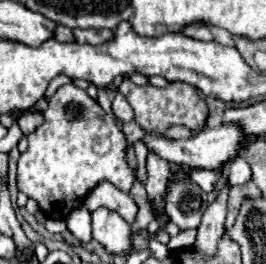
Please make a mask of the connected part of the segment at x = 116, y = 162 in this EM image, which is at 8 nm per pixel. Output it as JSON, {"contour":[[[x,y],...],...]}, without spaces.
{"contour":[[[62,85],[52,99],[48,101],[46,111],[42,113],[44,121],[26,135],[28,149],[18,159],[18,191],[34,199],[40,211],[50,219],[66,219],[72,209],[80,207],[88,193],[104,181],[110,181],[120,191],[128,193],[134,183],[134,169],[126,163],[126,135],[122,127],[116,125],[114,117],[108,117],[106,111],[84,91],[70,85]]]}

